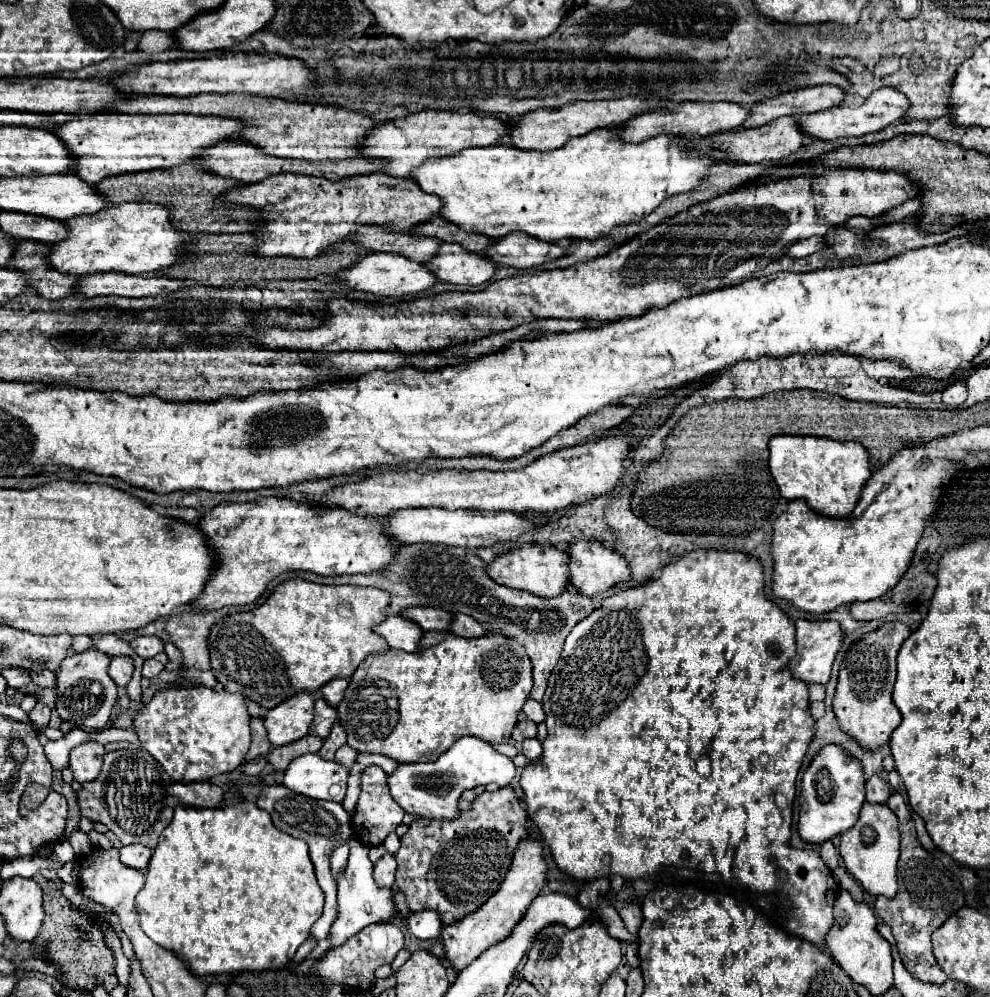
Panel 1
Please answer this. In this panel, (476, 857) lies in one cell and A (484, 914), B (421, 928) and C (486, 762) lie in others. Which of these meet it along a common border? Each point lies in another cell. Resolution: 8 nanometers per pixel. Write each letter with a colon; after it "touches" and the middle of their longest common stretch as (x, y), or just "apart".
A: touches (495, 891)
B: touches (431, 910)
C: touches (439, 818)

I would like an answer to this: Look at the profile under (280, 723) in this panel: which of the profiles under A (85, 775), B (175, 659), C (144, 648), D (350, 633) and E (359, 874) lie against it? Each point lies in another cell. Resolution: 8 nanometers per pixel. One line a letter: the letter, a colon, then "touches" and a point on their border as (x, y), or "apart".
A: apart
B: apart
C: apart
D: touches (291, 697)
E: apart

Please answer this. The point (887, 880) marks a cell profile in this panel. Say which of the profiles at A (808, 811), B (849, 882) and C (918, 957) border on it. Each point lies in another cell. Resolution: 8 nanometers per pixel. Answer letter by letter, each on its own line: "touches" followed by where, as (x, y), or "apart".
A: touches (856, 820)
B: touches (854, 878)
C: touches (898, 856)

